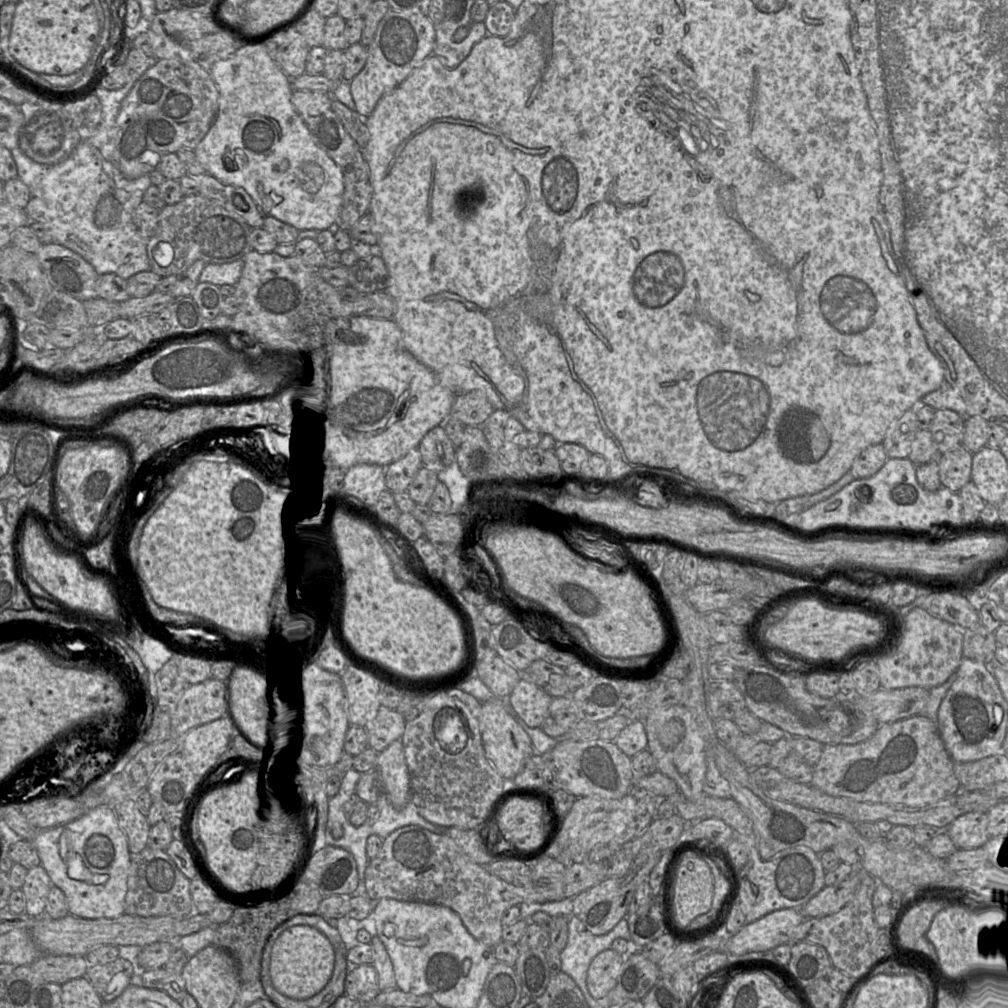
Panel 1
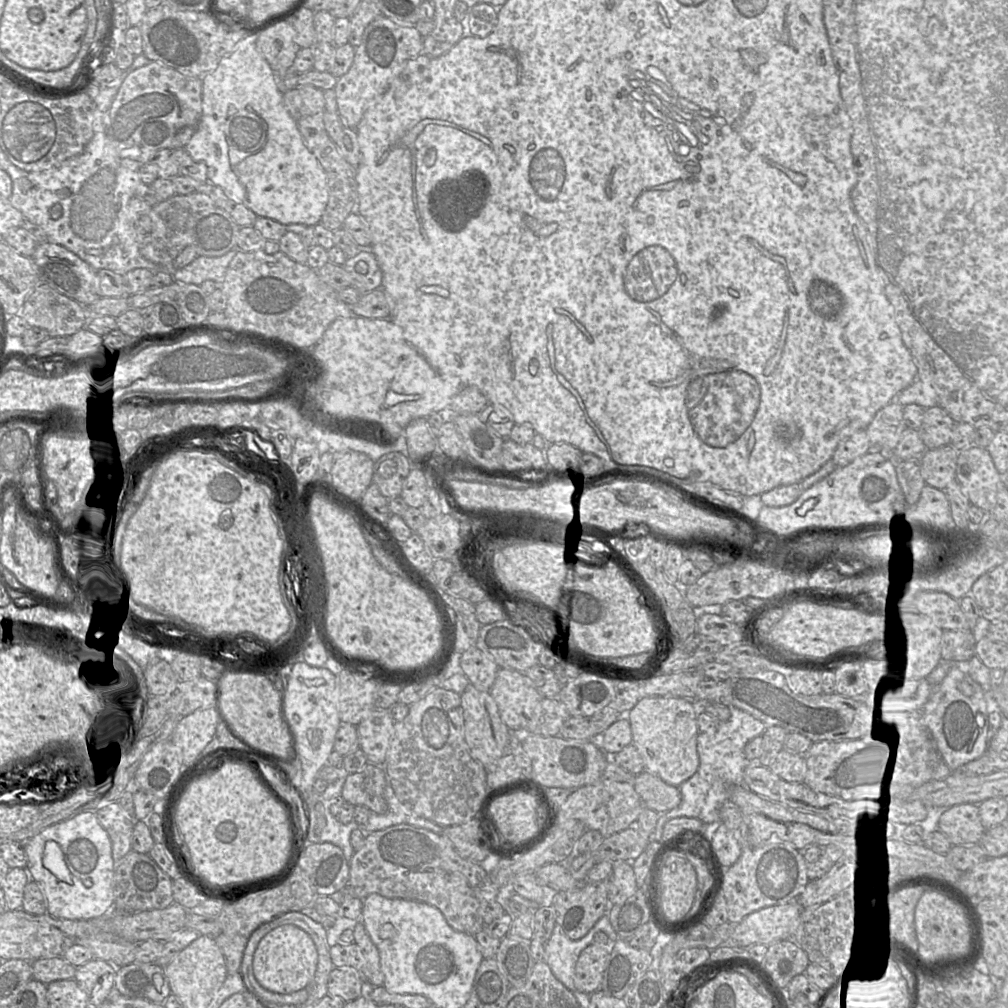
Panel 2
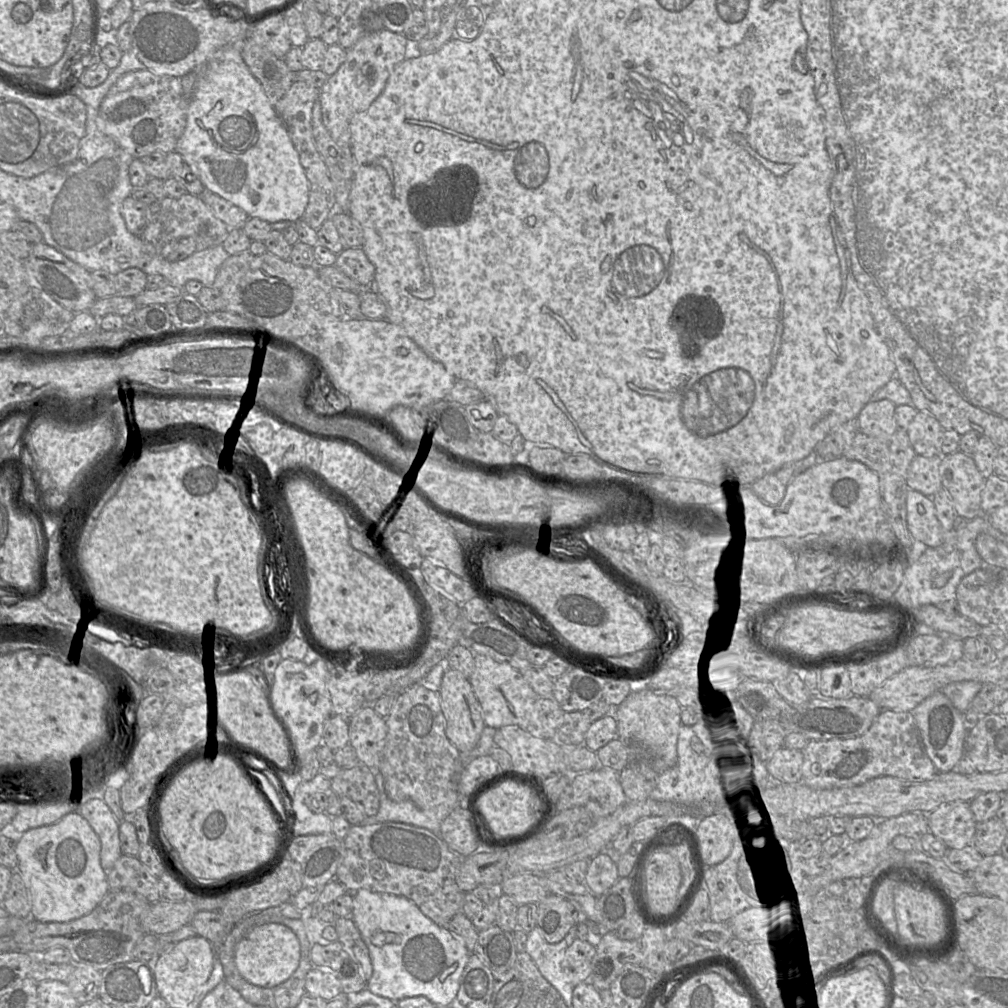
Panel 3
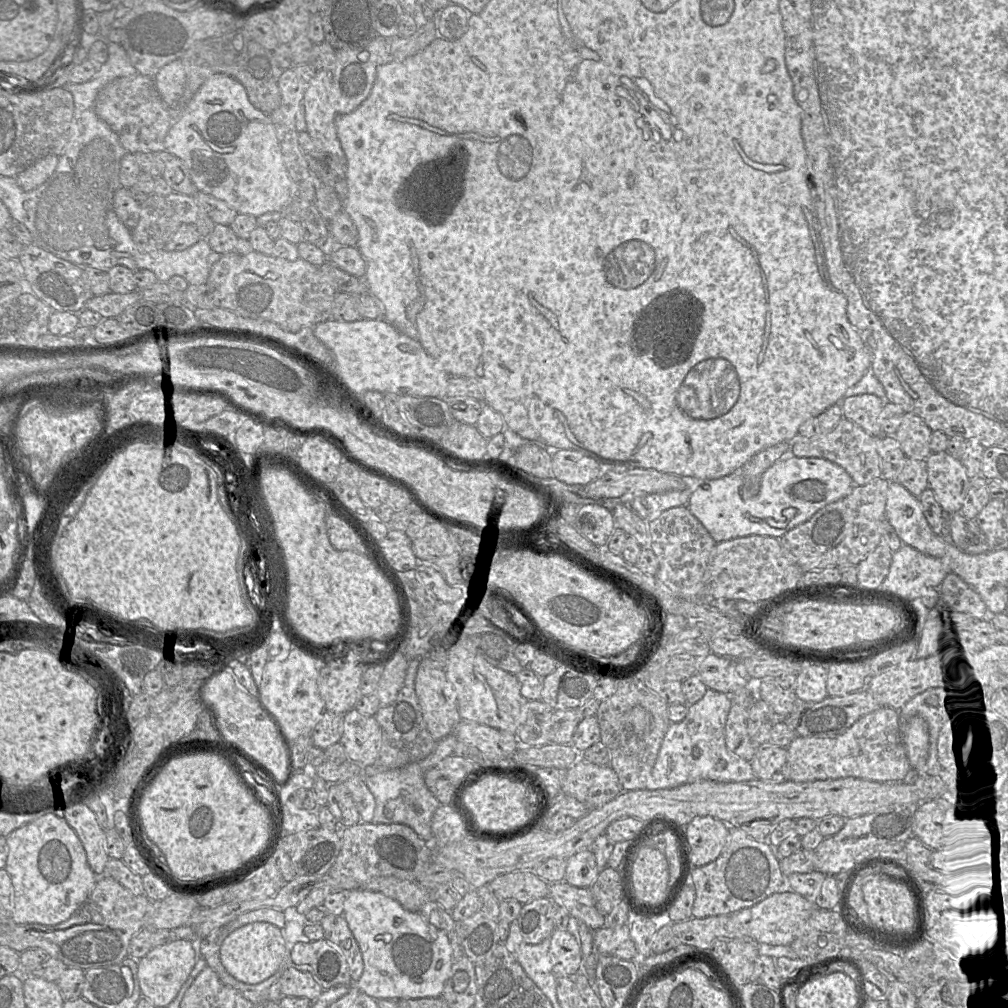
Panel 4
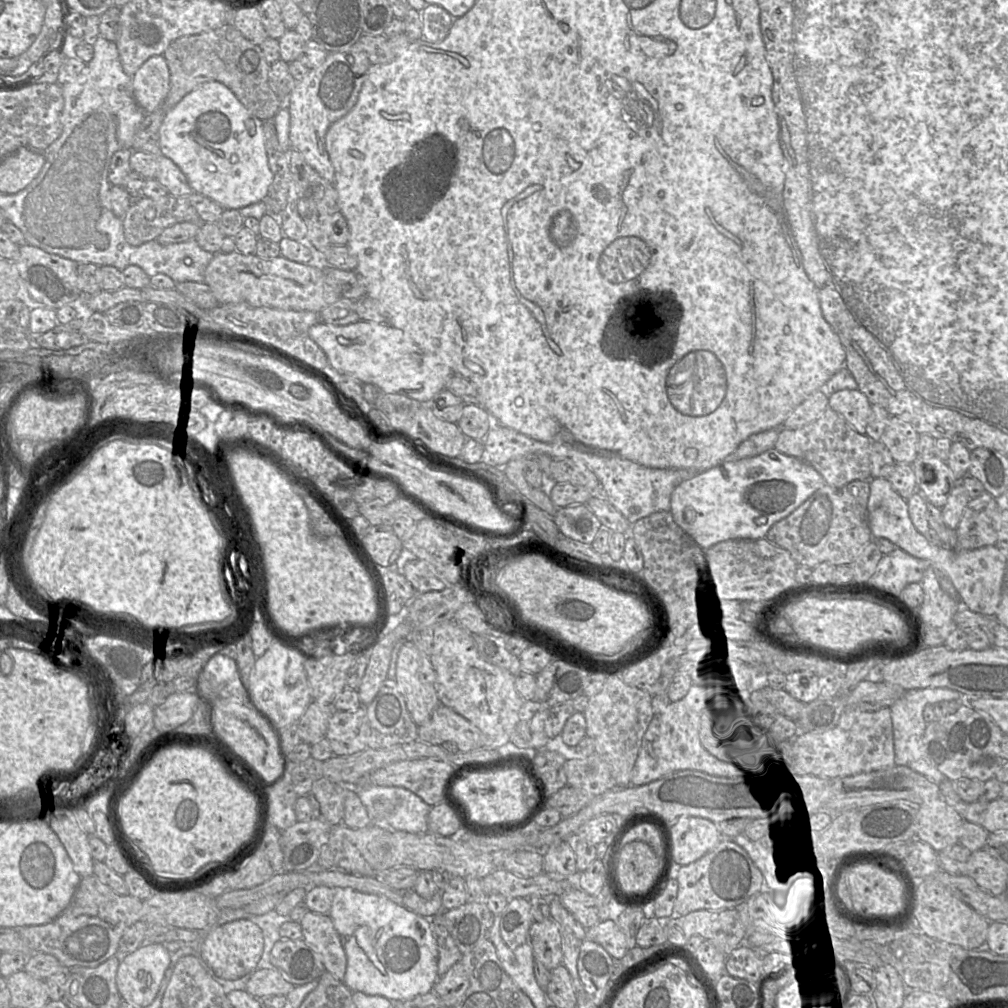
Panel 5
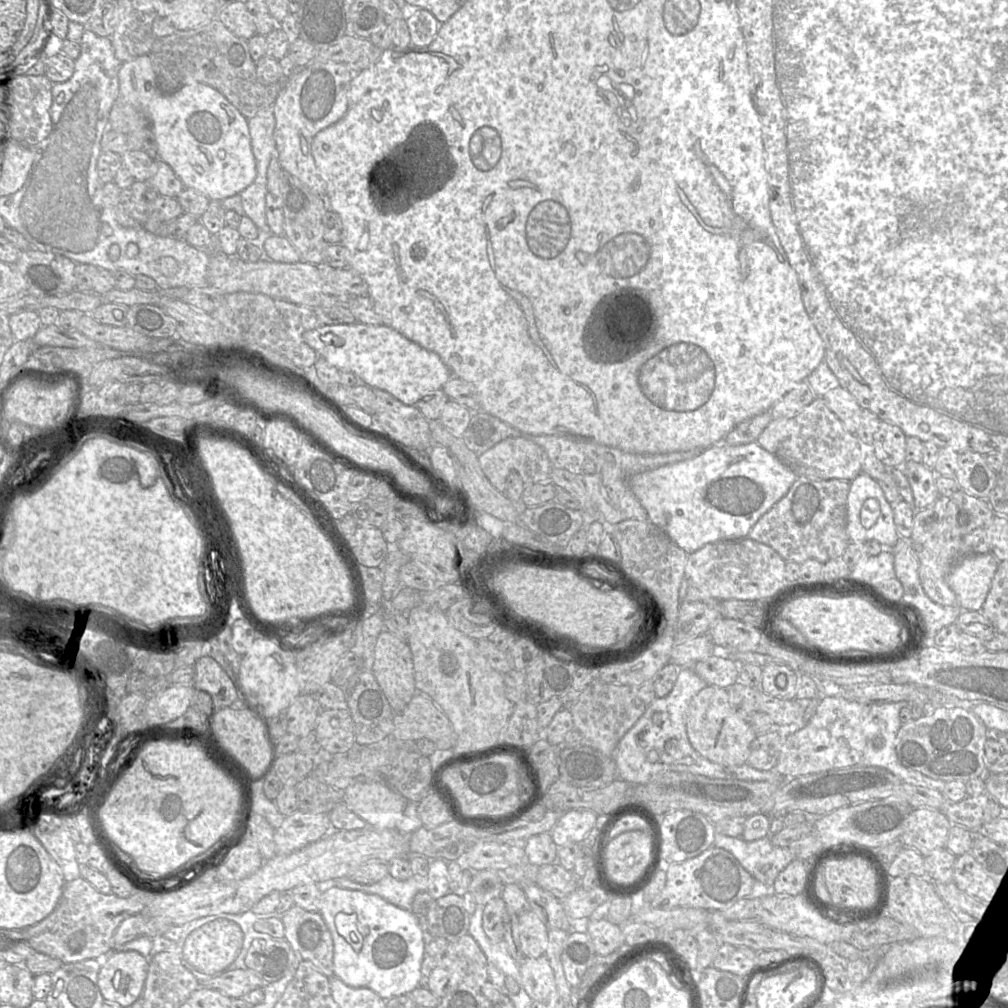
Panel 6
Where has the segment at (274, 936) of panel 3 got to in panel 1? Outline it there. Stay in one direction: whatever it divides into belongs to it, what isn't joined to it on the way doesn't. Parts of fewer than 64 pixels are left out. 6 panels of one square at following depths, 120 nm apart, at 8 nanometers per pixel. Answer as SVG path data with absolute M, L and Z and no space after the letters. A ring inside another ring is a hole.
M296 925L285 929L274 941L269 975L278 992L293 999L306 1000L318 994L327 985L334 963L335 952L327 937L314 927Z

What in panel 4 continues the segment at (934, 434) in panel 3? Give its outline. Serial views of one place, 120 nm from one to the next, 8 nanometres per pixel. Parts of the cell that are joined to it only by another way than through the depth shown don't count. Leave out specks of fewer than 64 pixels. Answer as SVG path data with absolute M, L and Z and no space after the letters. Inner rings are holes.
M904 413L894 434L905 456L911 459L927 459L930 454L932 430L922 418L913 413Z

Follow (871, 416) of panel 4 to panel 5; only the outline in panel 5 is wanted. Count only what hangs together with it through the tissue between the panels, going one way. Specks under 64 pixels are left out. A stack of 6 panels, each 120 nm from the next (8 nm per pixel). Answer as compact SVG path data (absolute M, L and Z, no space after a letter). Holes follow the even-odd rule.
M840 390L834 392L828 397L828 404L857 432L861 434L866 433L872 404L860 390Z

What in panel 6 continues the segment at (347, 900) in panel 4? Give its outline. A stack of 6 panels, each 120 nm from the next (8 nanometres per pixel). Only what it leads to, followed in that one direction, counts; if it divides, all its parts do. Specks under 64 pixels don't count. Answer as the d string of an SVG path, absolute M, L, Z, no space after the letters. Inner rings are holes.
M331 888L322 893L318 912L332 936L336 978L354 988L368 988L384 1000L407 995L417 988L424 941L411 911L401 909L378 895Z

